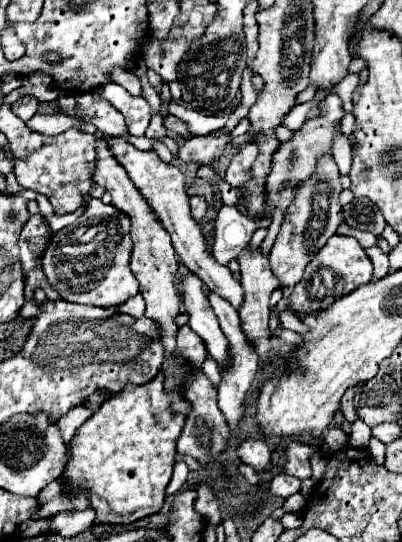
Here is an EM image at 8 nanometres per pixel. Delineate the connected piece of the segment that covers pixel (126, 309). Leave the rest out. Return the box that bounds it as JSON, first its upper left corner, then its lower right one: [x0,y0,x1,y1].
[114,294,144,318]

